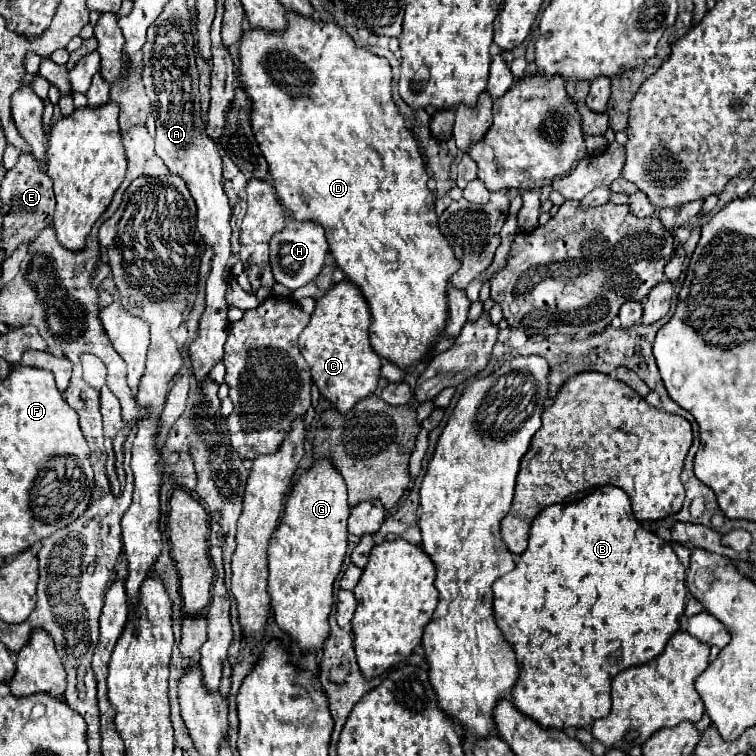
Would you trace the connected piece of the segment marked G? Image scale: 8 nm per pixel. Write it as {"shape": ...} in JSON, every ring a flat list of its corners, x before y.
{"shape":[[314,464,294,484,284,516,268,540,268,592,274,620,302,652,320,650,330,634,328,616,334,606,332,584,346,556,348,516,350,506,340,472,332,464]]}

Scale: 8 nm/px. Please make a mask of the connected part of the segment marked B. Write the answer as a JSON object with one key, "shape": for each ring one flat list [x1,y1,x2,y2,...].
{"shape":[[604,486,604,488,596,488,590,496,582,498,580,502,574,504,556,504,556,506,548,506,544,512,540,512,540,516,536,516,536,522,532,522,530,528,530,540,528,540,528,548,520,554,516,568,508,574,504,574,502,578,498,578,494,582,494,616,498,622,498,628,502,630,504,638,510,642,510,646,516,652,516,660,518,660,518,680,512,688,512,702,514,706,530,716,532,720,536,720,540,726,544,728,554,728,554,730,566,730,566,728,590,728,598,718,606,718,610,714,612,702,610,702,610,686,612,680,618,672,630,668,630,666,638,666,644,662,654,660,656,656,660,656,666,648,668,638,680,630,680,618,684,614,686,606,685,585,686,568,676,552,672,550,672,546,668,542,664,542,662,538,658,538,654,532,648,532,642,528,642,524,634,518,632,508,630,508,630,500,628,494,616,486]]}

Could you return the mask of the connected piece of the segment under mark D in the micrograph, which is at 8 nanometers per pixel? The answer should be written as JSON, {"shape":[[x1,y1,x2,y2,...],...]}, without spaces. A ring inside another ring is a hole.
{"shape":[[286,8,286,18,288,18,288,26,282,32,266,32,260,28,246,28,244,36,240,38,238,80,252,102,250,124,252,124,256,142,258,142,258,146,268,162,268,170,270,170,270,176,274,180,274,190,278,194,280,204,296,220,310,220,310,222,314,220,316,224,320,224,326,230,326,238,330,244,330,252,336,260,336,266,346,274,346,278,350,282,354,282,360,288,362,296,366,298,370,314,372,314,372,324,370,324,372,348,380,356,398,364,400,368,408,368,414,362,422,362,422,358,426,358,426,354,434,346,432,340,436,340,440,336,440,332,444,328,444,320,446,320,446,310,448,310,448,298,446,298,448,280,456,272,456,268,460,268,460,262,456,260,456,256,452,256,448,242,444,240,444,236,440,236,440,230,438,230,438,216,434,212,436,198,434,198,434,192,428,188,426,164,424,164,422,154,418,150,416,138,410,134,410,130,406,130,404,118,400,116,400,112,392,100,392,92,390,92,392,72,390,72,388,60,372,54,366,48,360,48,352,40,352,36,344,28,340,28,338,24,316,22,316,20,306,18,306,16,292,12,288,8]]}

